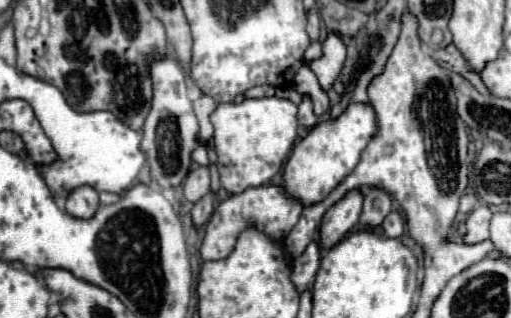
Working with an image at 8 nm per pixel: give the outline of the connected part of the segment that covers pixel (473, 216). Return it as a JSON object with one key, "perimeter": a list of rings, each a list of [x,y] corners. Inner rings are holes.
{"perimeter":[[[484,203],[478,205],[478,207],[468,215],[468,219],[466,219],[466,229],[468,229],[468,233],[464,235],[464,243],[480,243],[480,241],[484,241],[484,239],[490,235],[490,231],[488,231],[490,219],[492,219],[490,207],[484,205]]]}

